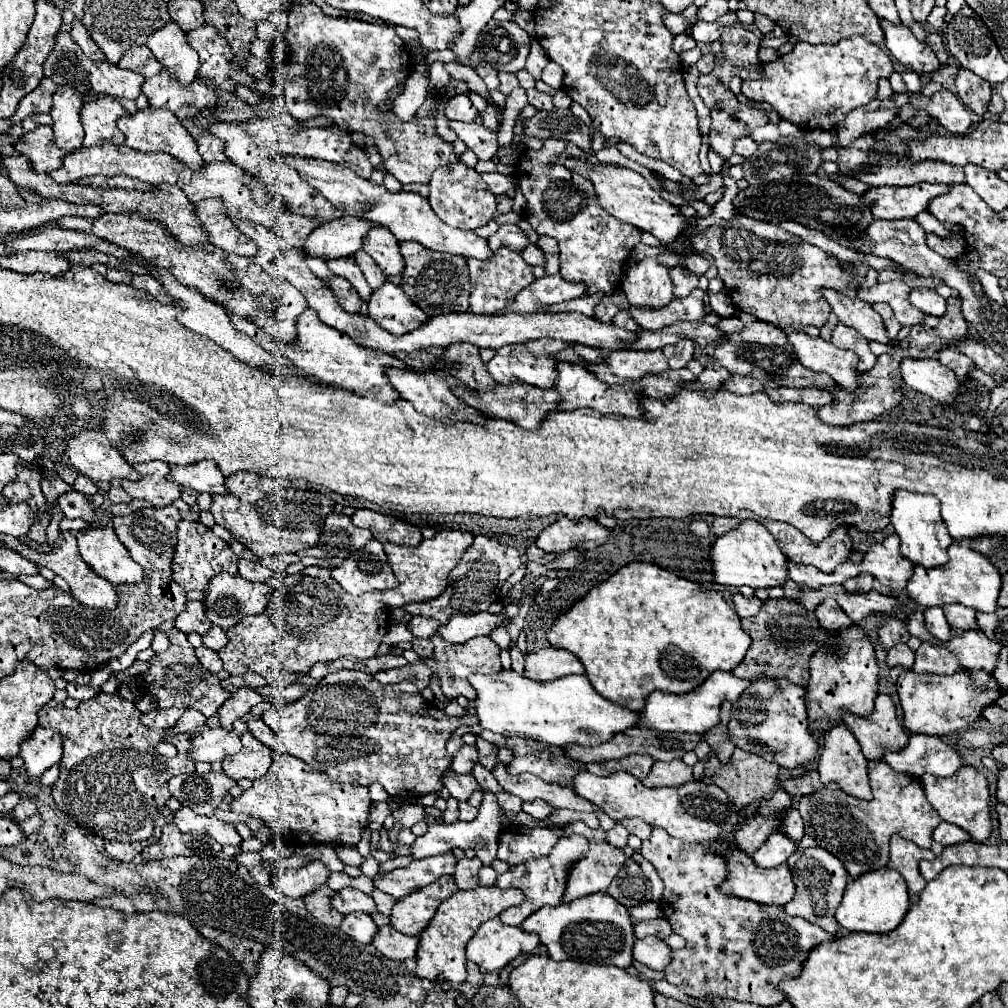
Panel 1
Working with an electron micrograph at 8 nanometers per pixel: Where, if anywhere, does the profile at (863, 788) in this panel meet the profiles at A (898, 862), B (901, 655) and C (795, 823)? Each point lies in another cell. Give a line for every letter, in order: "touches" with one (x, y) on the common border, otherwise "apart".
A: apart
B: apart
C: apart

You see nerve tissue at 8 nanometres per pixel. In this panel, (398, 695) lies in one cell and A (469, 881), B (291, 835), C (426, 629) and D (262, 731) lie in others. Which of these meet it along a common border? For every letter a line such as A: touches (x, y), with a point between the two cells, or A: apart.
A: apart
B: touches (325, 773)
C: apart
D: touches (267, 725)

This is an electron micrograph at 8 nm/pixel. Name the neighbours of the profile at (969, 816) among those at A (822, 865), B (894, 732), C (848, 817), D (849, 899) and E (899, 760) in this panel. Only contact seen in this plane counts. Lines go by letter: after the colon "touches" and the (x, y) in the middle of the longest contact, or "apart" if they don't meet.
A: apart
B: apart
C: touches (929, 801)
D: apart
E: touches (943, 776)

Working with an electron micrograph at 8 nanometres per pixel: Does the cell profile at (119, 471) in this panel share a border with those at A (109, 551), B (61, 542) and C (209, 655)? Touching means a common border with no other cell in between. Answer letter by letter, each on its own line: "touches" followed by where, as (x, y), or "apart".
A: apart
B: apart
C: apart

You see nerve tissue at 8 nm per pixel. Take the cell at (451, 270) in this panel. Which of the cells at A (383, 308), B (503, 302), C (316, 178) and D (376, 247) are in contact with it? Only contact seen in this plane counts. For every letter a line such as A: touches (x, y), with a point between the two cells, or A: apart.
A: touches (414, 302)
B: touches (470, 284)
C: touches (433, 250)
D: touches (401, 257)

